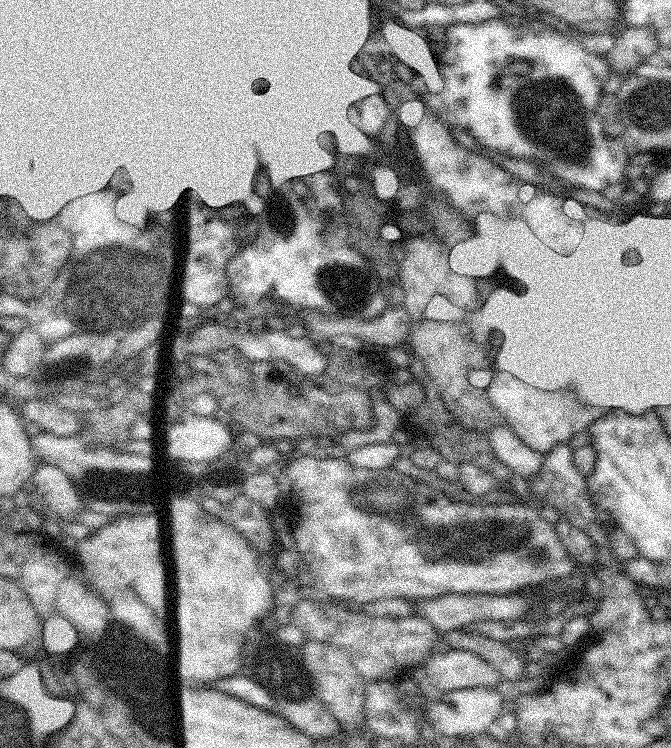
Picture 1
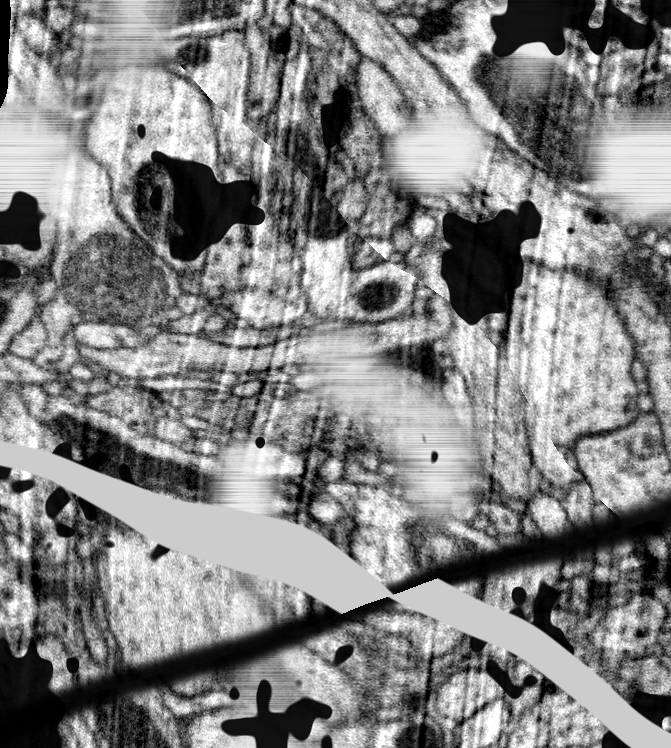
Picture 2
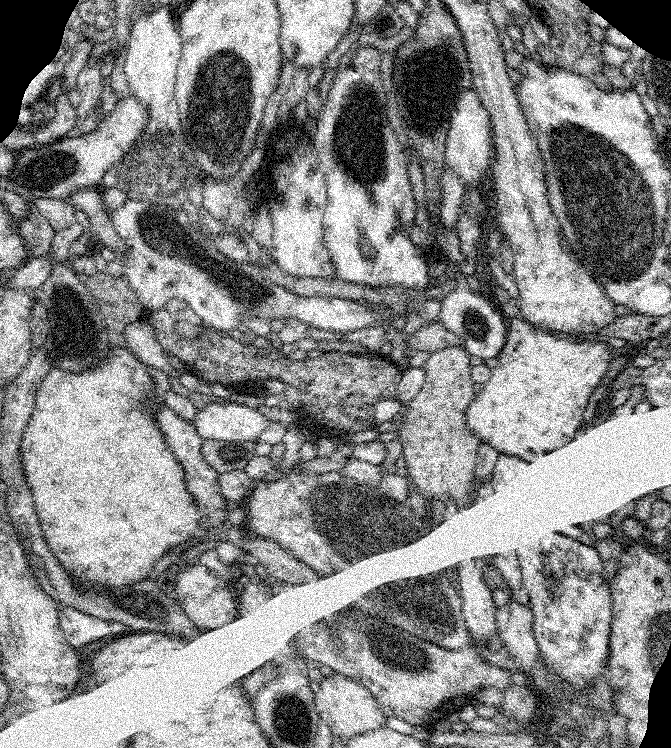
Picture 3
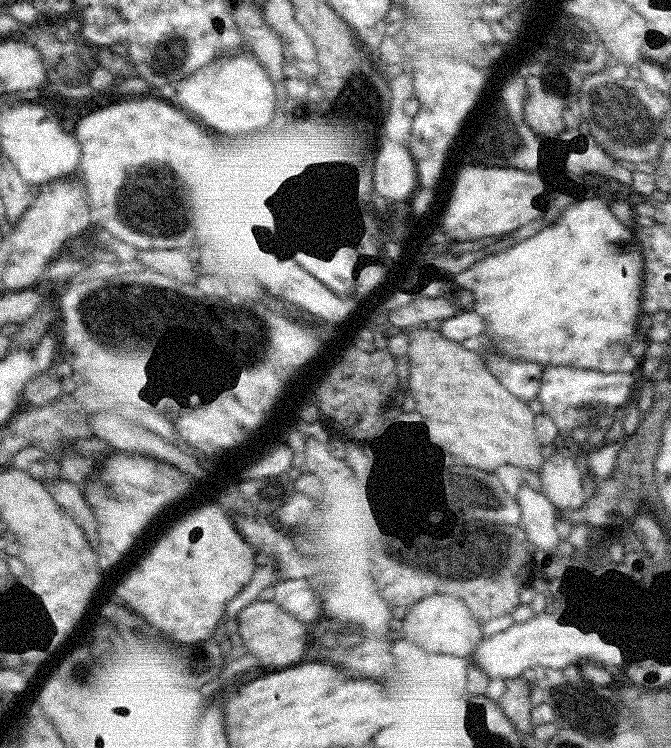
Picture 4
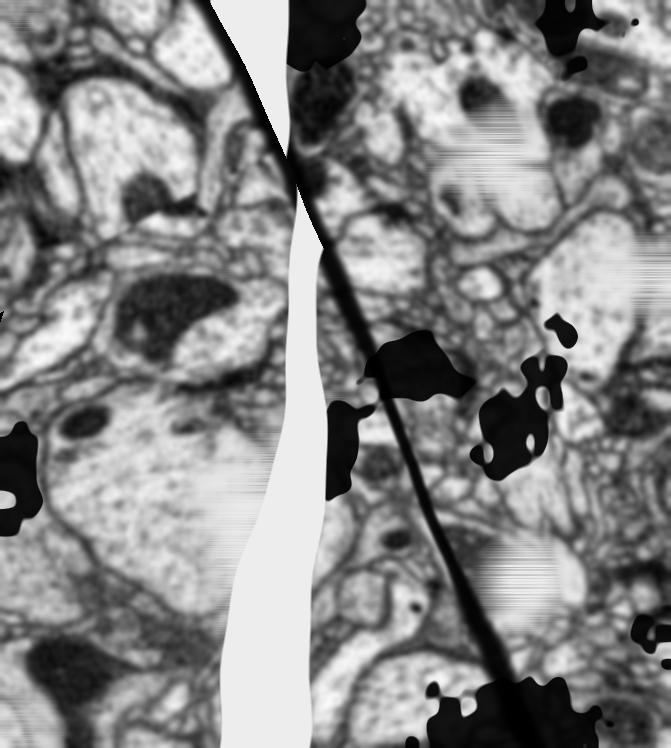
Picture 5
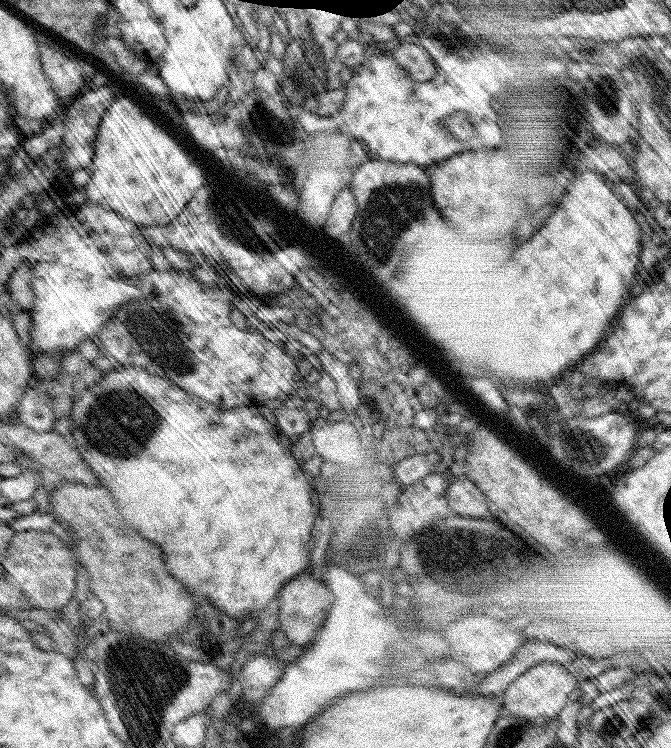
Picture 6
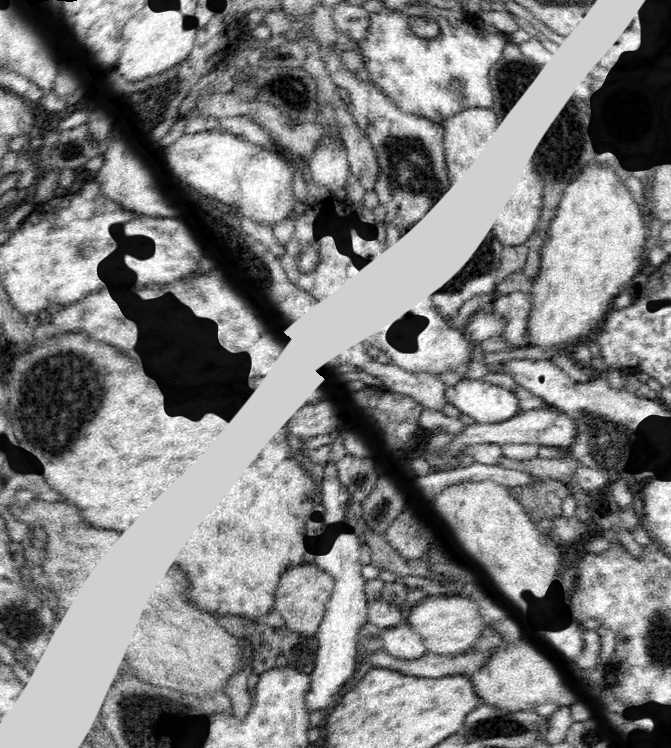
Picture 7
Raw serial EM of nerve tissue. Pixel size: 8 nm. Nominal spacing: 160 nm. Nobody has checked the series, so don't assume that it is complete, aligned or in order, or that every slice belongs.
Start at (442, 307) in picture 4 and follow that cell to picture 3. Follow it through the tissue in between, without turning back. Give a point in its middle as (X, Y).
(433, 338)

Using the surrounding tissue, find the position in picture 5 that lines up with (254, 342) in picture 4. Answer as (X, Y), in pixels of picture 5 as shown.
(261, 299)

